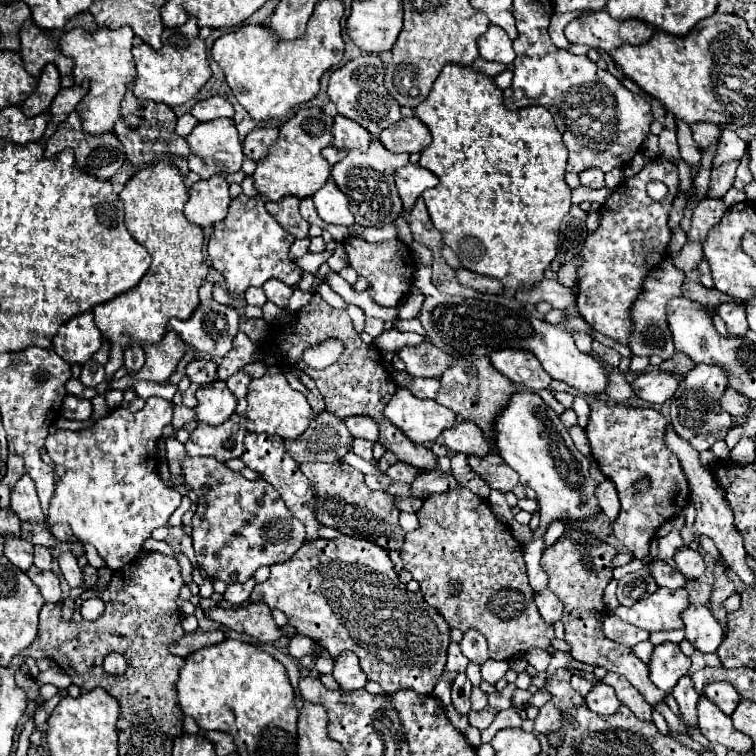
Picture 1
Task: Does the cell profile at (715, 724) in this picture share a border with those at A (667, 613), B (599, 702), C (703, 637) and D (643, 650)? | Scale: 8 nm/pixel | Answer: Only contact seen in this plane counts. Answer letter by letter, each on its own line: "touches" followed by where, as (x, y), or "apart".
A: apart
B: apart
C: apart
D: apart

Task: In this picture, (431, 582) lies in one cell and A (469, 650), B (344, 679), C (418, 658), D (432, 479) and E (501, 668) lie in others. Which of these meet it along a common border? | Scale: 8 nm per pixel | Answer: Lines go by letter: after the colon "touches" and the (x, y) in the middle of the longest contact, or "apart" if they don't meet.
A: touches (484, 638)
B: apart
C: touches (435, 609)
D: touches (441, 492)
E: touches (498, 659)

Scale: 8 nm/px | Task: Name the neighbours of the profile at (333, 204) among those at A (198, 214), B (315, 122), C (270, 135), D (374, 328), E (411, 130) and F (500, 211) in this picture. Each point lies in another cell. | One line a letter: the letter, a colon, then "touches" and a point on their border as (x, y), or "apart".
A: apart
B: touches (320, 187)
C: apart
D: apart
E: apart
F: apart

